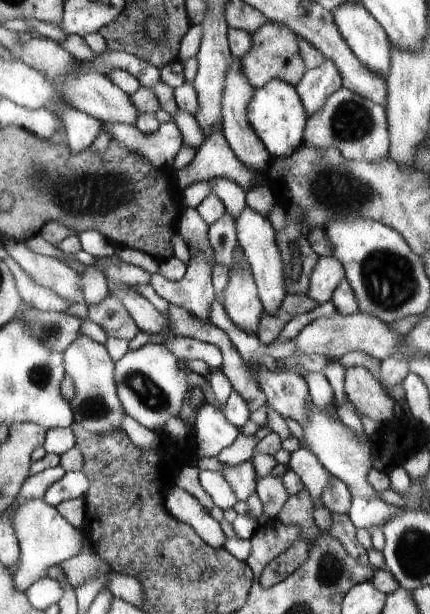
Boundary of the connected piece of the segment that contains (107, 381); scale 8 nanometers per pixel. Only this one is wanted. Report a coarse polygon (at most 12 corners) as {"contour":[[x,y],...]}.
{"contour":[[81,335],[64,350],[75,423],[121,429],[114,360]]}

